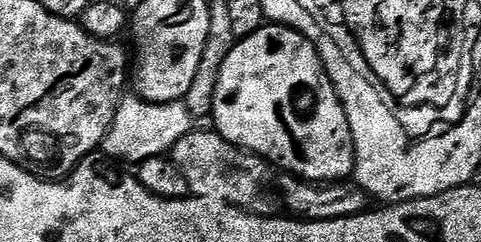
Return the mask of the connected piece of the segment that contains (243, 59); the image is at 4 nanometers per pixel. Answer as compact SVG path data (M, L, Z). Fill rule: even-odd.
M265 25L250 37L232 46L230 57L222 65L218 89L214 93L211 118L216 119L215 130L234 145L259 155L269 164L285 167L285 172L311 179L314 183L344 181L353 174L356 157L350 150L348 118L344 106L330 81L316 46L299 35L292 27Z

